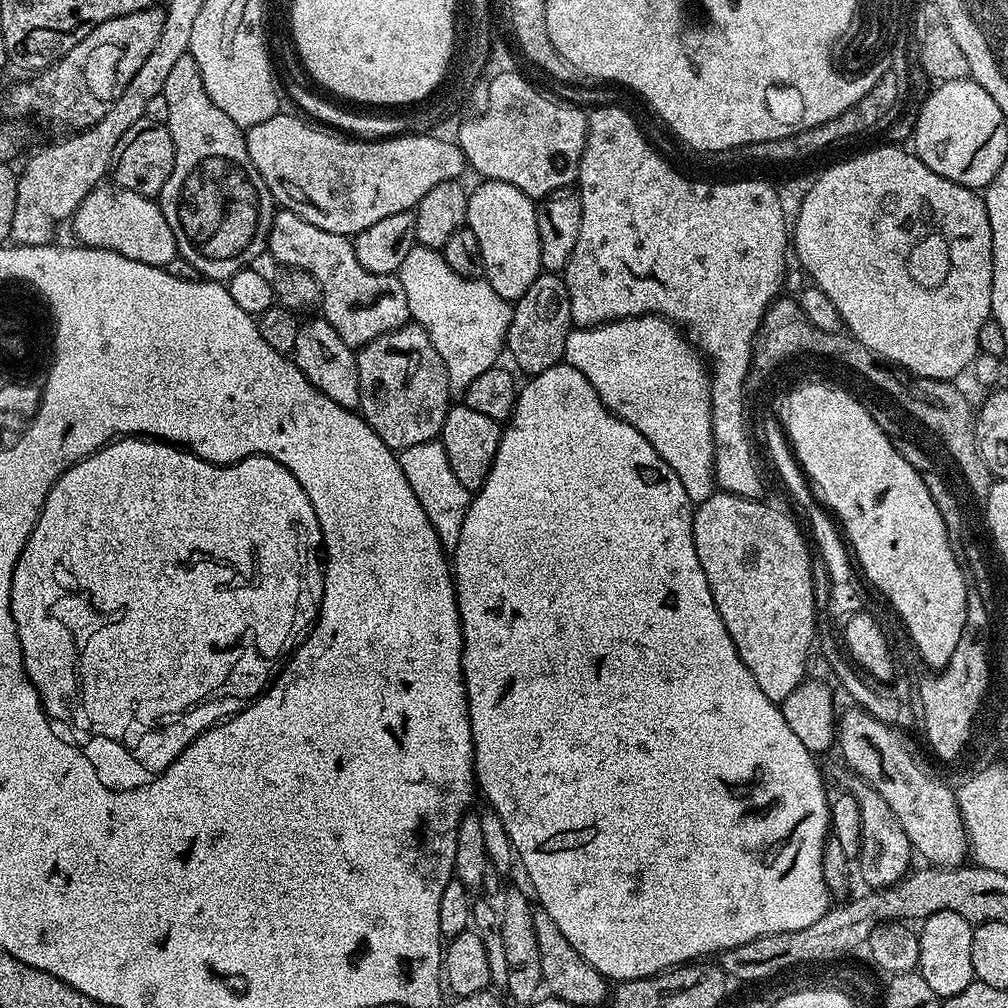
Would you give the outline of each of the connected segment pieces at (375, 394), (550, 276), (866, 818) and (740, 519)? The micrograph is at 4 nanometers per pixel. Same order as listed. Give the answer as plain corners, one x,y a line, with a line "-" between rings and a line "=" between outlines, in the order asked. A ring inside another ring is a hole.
410,322
357,351
360,413
388,448
401,452
439,437
452,400
445,363
423,327
=
541,271
534,282
530,282
530,290
526,290
526,294
512,304
512,321
506,341
507,355
512,355
513,362
522,371
528,372
529,377
542,374
542,370
550,370
563,361
566,338
573,327
570,294
563,275
=
857,783
857,788
851,789
853,798
858,802
858,814
860,815
860,825
862,834
860,835
860,855
858,857
858,876
868,883
867,887
872,890
883,890
893,888
909,875
913,867
914,853
910,838
906,838
906,830
902,830
902,822
890,810
890,805
886,803
886,798
878,794
868,784
=
713,491
710,498
695,505
692,537
714,606
718,606
718,614
722,614
726,630
730,630
730,638
742,662
746,662
746,670
754,674
758,690
781,705
806,679
804,671
808,668
808,651
812,648
812,640
814,644
818,636
818,609
812,585
812,556
799,526
786,513
762,501
760,498
751,500
735,496
733,492

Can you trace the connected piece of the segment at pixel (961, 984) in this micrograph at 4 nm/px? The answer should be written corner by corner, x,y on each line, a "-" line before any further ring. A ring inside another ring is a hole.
942,910
938,914
930,914
918,928
918,962
916,968
922,978
926,978
926,986
934,990
934,994
947,998
954,994
962,994
966,986
974,983
972,963
970,962
970,942
972,941
972,923
962,914
954,914
950,910

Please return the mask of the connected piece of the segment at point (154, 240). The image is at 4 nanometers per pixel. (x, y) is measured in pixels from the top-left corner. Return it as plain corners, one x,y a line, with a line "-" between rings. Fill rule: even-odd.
97,186
86,194
70,220
70,226
80,239
77,241
83,247
117,252
134,262
155,268
164,268
177,259
174,230
170,230
170,222
166,222
159,203
153,197
134,194
134,190
125,188
104,187

